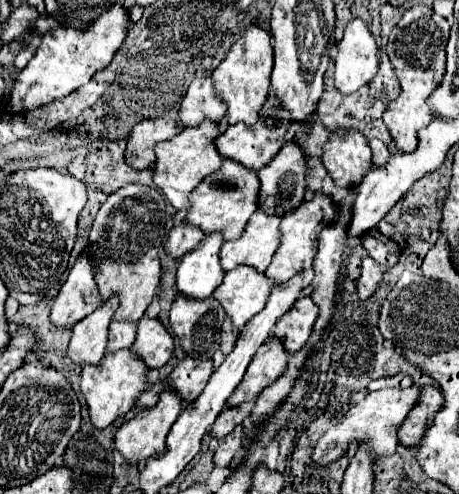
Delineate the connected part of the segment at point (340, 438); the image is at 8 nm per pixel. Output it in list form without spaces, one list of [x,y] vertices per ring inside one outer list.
[[[412,385],[406,389],[400,387],[386,387],[380,391],[372,391],[366,395],[366,399],[362,399],[360,403],[352,405],[348,409],[348,413],[342,417],[342,421],[338,425],[334,425],[330,431],[326,431],[324,437],[320,437],[320,441],[314,447],[312,459],[318,465],[330,465],[332,461],[336,461],[338,457],[342,457],[352,441],[364,441],[370,447],[370,453],[374,459],[392,455],[398,447],[398,429],[400,423],[404,423],[404,417],[408,417],[408,411],[416,405],[416,397],[420,397],[420,387]]]

